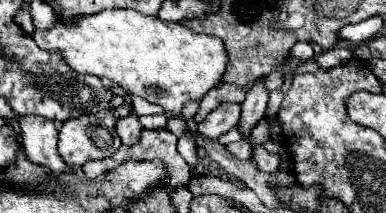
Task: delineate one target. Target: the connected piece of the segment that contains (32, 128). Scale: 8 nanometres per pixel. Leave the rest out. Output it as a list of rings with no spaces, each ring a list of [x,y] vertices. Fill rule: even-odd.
[[[16,116],[22,134],[22,146],[28,160],[36,164],[44,164],[56,174],[76,172],[74,166],[68,166],[58,154],[58,130],[52,120],[44,120],[42,116]]]

